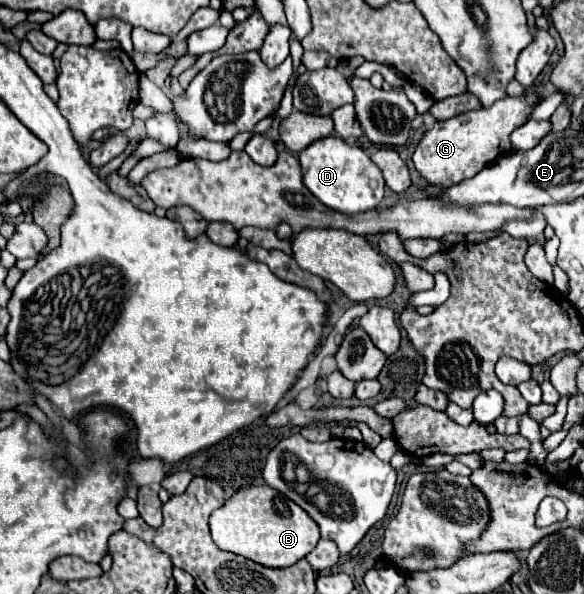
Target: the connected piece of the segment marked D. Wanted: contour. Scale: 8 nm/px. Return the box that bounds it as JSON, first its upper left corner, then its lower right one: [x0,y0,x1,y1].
[299,137,383,215]

